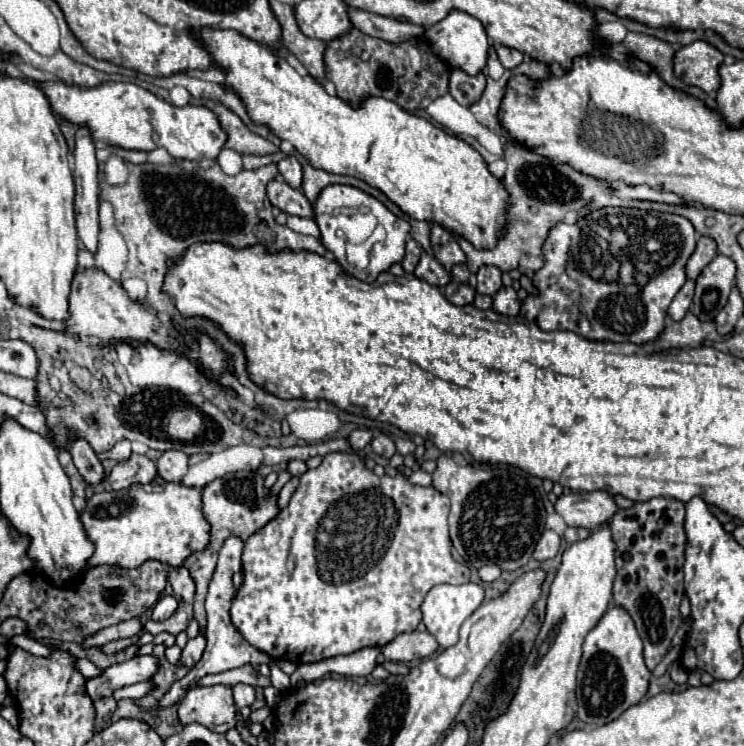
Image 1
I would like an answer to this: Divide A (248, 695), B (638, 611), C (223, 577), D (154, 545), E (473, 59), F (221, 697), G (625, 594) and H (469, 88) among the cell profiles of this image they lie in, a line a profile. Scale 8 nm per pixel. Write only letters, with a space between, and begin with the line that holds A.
A
B G
C
D
E
F
H

